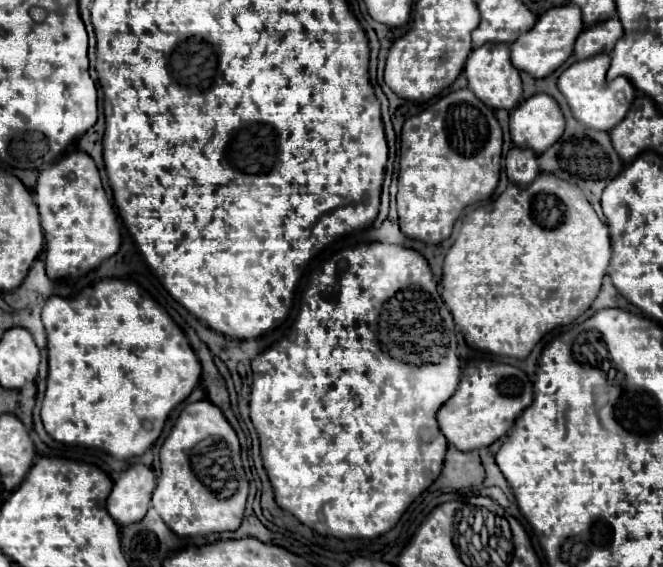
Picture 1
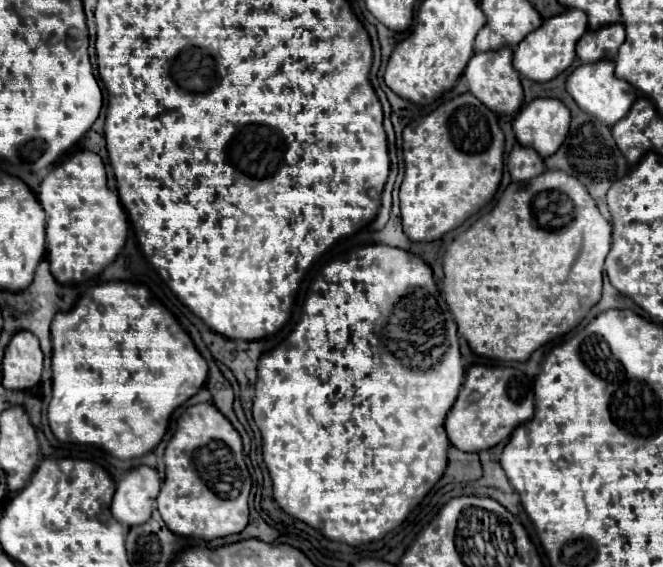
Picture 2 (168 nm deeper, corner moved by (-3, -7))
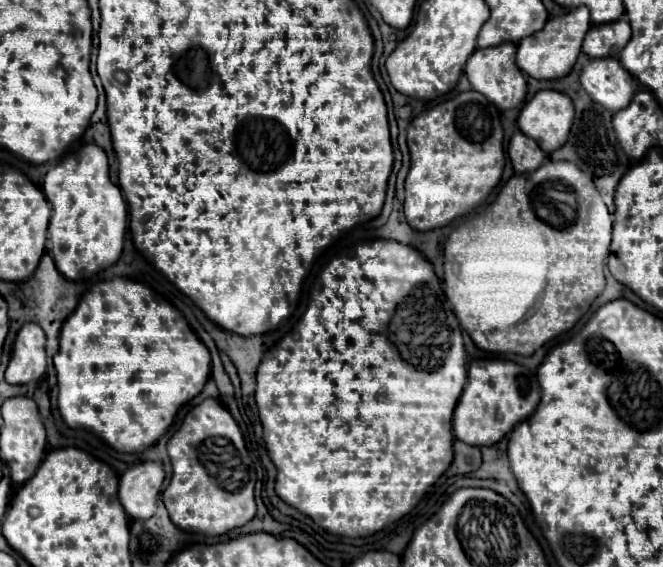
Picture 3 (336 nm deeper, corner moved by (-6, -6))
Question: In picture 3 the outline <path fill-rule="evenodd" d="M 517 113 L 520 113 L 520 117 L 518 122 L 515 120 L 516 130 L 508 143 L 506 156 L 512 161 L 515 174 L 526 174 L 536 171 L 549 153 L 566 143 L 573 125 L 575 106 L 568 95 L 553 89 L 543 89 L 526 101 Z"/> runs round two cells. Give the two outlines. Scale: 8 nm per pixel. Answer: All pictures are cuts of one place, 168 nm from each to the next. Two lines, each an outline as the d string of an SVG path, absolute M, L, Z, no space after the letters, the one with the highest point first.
M543 89L526 101L517 113L520 113L520 117L518 122L515 120L516 129L528 135L529 138L535 139L540 150L548 155L563 147L568 140L575 116L575 106L568 95L553 89Z
M516 129L508 143L506 156L512 161L515 174L526 174L536 171L548 158L535 139Z

